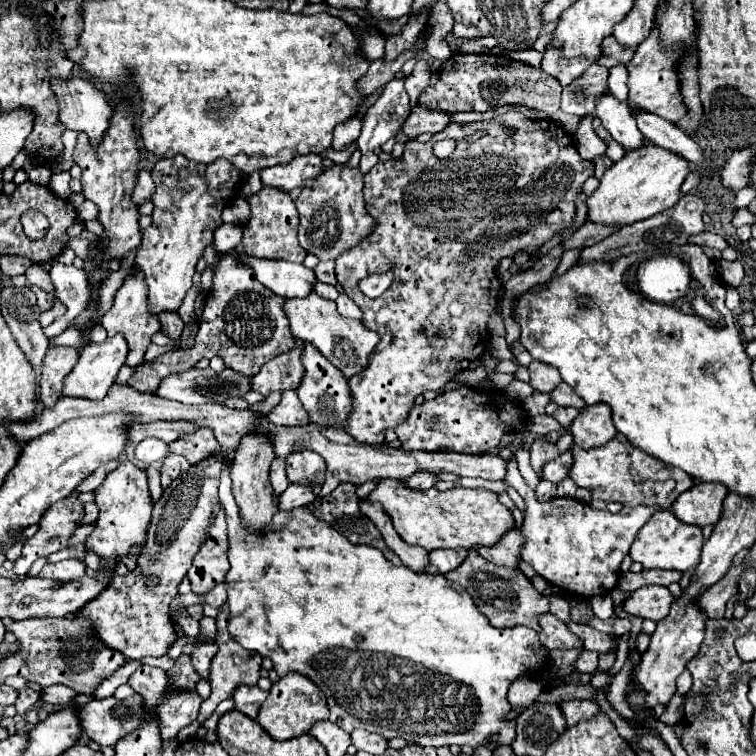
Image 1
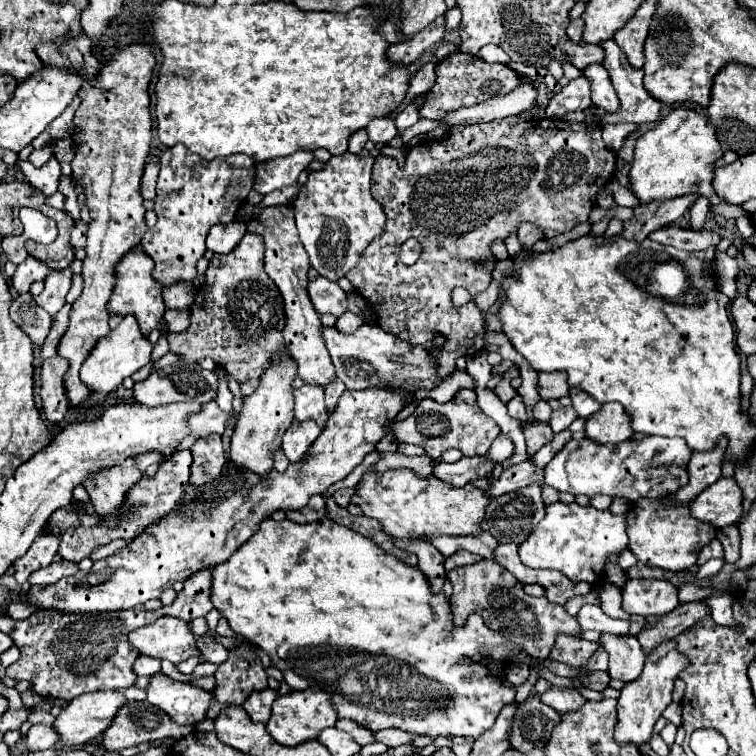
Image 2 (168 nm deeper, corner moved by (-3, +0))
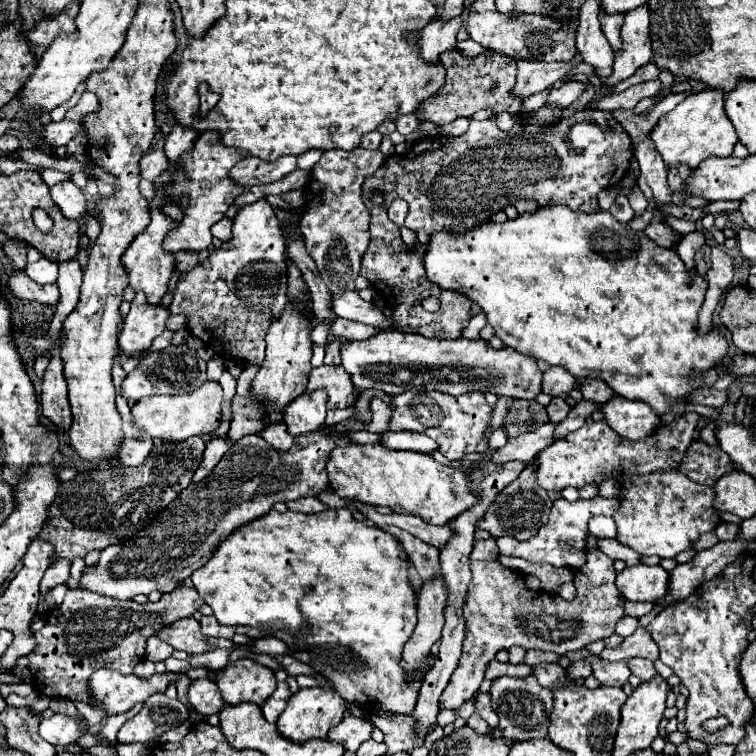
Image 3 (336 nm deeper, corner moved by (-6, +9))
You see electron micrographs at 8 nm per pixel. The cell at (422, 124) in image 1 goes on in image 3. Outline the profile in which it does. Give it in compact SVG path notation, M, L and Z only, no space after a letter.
M578 55L576 59L568 63L542 63L542 61L516 61L518 67L518 83L512 89L512 97L526 99L534 93L542 93L544 89L552 87L556 81L560 81L572 65L582 63L582 57Z

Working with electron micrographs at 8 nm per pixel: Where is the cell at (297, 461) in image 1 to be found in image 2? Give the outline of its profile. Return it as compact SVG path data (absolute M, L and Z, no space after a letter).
M293 420L291 428L285 434L285 456L291 462L299 462L305 456L305 450L309 450L309 446L313 444L313 440L317 440L317 434L321 434L321 426L315 424L315 420L305 420L305 422L297 422Z

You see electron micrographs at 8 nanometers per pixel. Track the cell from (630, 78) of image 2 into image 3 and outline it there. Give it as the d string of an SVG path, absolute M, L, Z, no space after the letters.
M600 11L600 23L602 23L602 31L608 39L608 43L612 45L614 51L620 51L622 45L622 37L620 37L620 27L622 27L624 15L616 13L616 15L606 15L604 11Z

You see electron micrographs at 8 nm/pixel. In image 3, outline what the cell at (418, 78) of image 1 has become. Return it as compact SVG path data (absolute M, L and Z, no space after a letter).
M408 113L408 115L402 115L396 119L396 127L402 135L410 135L416 129L416 125L418 125L418 119L414 113Z

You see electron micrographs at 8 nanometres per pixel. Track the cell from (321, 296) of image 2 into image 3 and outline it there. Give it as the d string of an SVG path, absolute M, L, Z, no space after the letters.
M344 291L344 293L332 295L330 305L338 317L360 321L360 323L366 323L372 327L392 329L392 323L382 317L382 313L374 307L374 303L360 299L360 295L356 291Z

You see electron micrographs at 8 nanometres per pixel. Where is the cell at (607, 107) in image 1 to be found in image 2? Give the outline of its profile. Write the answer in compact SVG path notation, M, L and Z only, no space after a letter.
M589 64L587 68L583 68L583 76L591 82L591 100L593 100L593 104L597 104L605 112L617 110L617 106L619 106L617 92L611 84L609 72L601 64Z

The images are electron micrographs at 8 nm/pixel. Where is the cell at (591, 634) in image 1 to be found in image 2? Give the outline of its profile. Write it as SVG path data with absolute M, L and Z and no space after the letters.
M603 634L601 642L605 650L609 652L609 670L607 672L611 678L633 682L643 672L645 654L635 636Z

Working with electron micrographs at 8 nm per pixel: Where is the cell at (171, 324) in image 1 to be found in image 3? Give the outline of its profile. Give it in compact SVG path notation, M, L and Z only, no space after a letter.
M176 253L174 261L176 261L174 273L180 277L184 271L190 271L198 263L198 255L194 255L194 253Z

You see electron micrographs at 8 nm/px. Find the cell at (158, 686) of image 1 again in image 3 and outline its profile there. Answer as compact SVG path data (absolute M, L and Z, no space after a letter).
M194 679L188 687L188 701L200 715L212 715L218 713L224 707L224 699L210 679Z

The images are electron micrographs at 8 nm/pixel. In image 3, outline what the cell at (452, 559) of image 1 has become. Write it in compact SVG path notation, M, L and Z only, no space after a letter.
M478 539L474 541L474 549L470 553L470 559L480 559L480 561L494 561L498 557L498 549L496 549L496 541L494 539Z

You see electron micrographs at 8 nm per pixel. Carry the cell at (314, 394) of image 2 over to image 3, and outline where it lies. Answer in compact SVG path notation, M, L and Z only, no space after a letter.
M322 365L318 369L312 369L306 385L306 393L316 389L324 389L328 393L328 401L326 401L328 409L346 409L352 405L356 395L356 387L352 385L350 375L342 367Z

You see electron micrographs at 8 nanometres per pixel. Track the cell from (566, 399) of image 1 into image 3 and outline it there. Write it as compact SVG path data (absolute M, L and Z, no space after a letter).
M584 379L584 381L580 381L578 389L580 389L584 399L594 401L596 405L606 403L614 395L612 389L608 389L608 385L604 381L598 381L598 379Z

